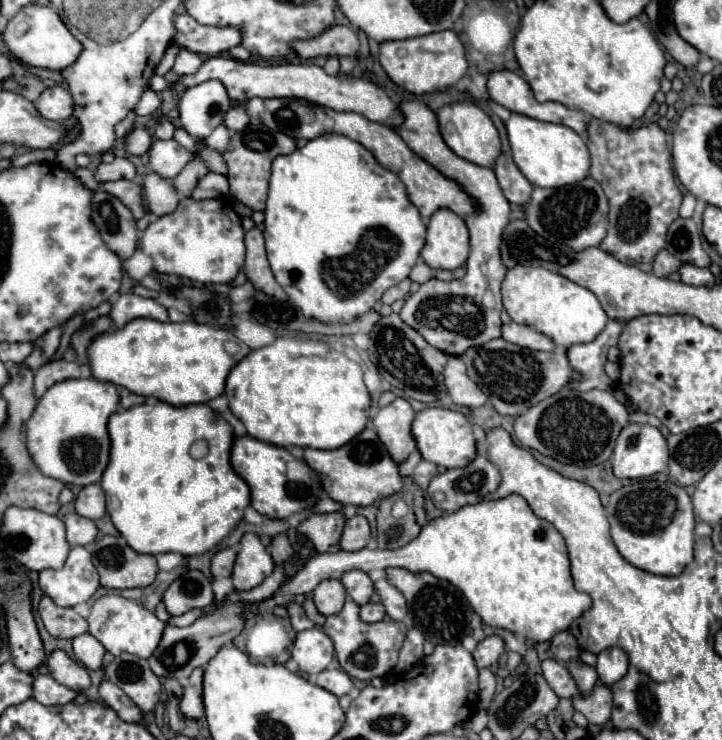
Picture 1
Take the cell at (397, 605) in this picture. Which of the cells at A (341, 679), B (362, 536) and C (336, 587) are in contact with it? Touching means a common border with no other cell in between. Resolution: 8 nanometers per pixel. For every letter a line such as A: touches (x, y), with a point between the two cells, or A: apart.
A: apart
B: apart
C: apart

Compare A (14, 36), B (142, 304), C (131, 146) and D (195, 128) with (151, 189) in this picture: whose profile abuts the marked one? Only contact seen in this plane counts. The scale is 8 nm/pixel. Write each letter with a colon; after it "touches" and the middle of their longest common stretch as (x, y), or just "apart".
A: apart
B: apart
C: apart
D: apart

